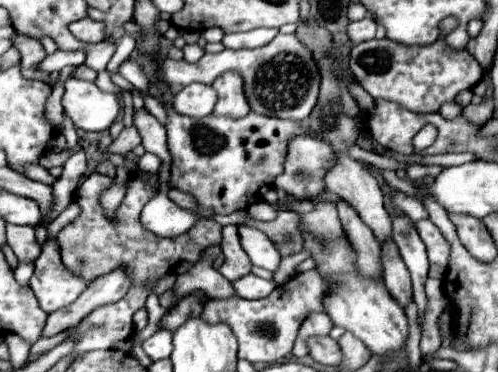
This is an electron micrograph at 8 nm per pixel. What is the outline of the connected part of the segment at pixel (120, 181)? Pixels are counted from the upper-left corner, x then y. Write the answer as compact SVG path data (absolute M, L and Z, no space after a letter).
M118 168L118 174L116 174L116 184L112 184L110 188L106 188L104 192L102 192L102 208L106 208L104 212L108 214L106 218L112 218L112 216L116 216L114 212L116 212L116 208L122 204L122 200L124 200L124 192L126 192L126 180L130 178L130 172L126 170L126 168Z

